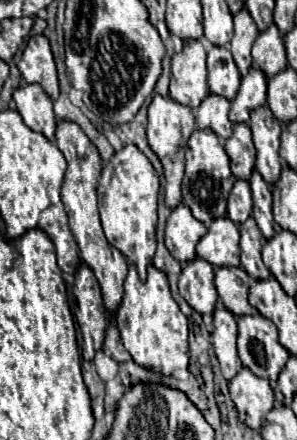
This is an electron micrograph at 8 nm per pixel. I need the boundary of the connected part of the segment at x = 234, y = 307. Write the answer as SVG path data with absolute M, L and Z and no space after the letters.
M240 266L216 268L214 284L216 284L222 304L226 308L230 308L230 312L234 312L236 316L256 312L256 308L250 306L250 302L248 302L248 288L252 284L252 278L246 274L244 268L240 268Z

